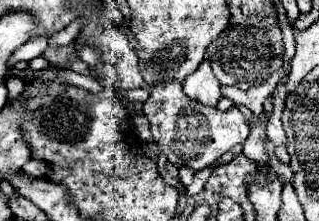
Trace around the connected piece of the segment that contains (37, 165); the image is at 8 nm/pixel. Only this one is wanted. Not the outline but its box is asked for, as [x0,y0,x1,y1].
[21,160,48,177]

